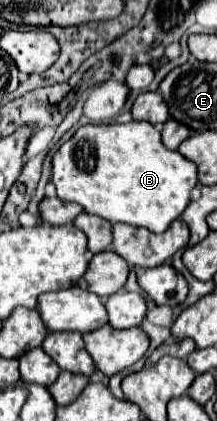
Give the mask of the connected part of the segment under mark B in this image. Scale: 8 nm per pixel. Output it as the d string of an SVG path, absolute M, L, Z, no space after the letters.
M130 121L124 125L82 125L52 157L52 183L58 199L74 201L84 207L86 213L98 215L110 223L128 223L134 227L146 227L154 233L162 233L168 225L182 215L190 201L190 189L198 185L196 165L182 157L178 151L170 151L160 141L160 131L148 121Z

